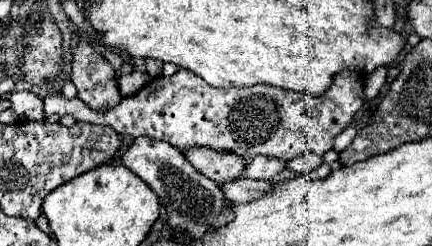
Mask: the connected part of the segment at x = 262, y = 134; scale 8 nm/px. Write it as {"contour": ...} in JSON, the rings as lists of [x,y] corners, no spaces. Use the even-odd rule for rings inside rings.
{"contour":[[[179,68],[173,76],[157,76],[151,78],[137,94],[123,98],[115,108],[107,112],[99,112],[89,108],[87,104],[79,102],[77,98],[67,100],[61,92],[49,92],[45,98],[45,114],[71,114],[77,122],[89,122],[89,124],[103,124],[115,128],[123,136],[139,138],[139,136],[149,136],[153,140],[165,140],[173,144],[179,150],[187,150],[191,146],[205,146],[213,148],[219,152],[233,152],[237,156],[243,156],[245,160],[251,160],[253,156],[271,156],[271,158],[281,158],[281,160],[293,160],[299,154],[305,152],[315,152],[315,154],[325,154],[333,148],[335,136],[341,134],[353,120],[355,112],[365,104],[363,98],[363,74],[343,70],[335,76],[331,88],[315,98],[309,100],[307,96],[275,86],[253,86],[253,88],[215,88],[207,84],[203,78]]]}

